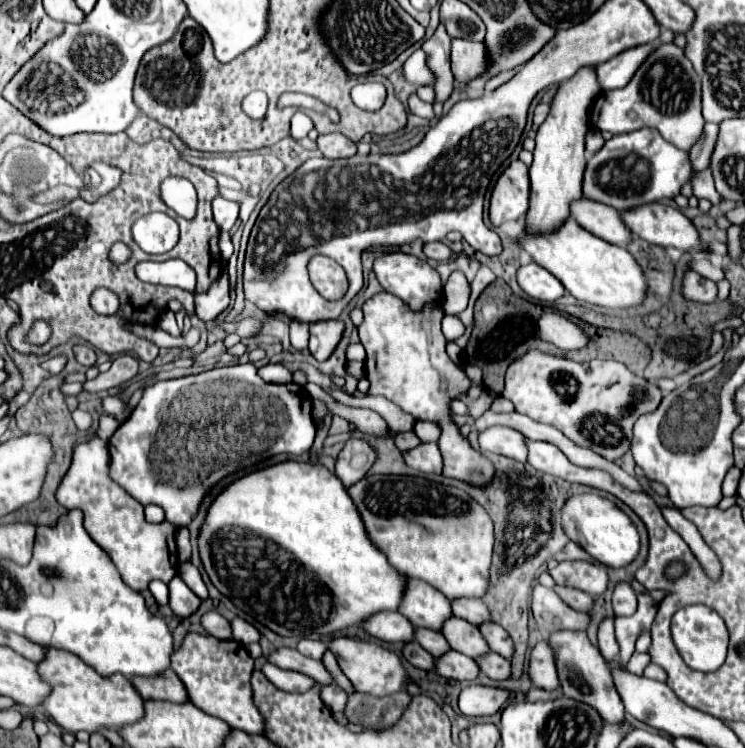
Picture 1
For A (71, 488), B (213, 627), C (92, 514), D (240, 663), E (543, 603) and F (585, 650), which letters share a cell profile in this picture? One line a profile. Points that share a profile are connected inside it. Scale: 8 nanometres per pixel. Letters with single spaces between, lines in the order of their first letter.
A C
B
D
E
F

